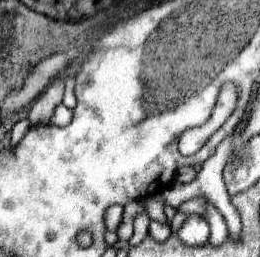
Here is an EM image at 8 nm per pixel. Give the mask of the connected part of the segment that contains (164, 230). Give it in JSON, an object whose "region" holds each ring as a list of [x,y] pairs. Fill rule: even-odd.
{"region":[[[150,222],[150,236],[154,240],[166,240],[166,238],[170,238],[170,234],[172,234],[170,226],[164,226],[164,224],[158,224],[158,222]]]}

